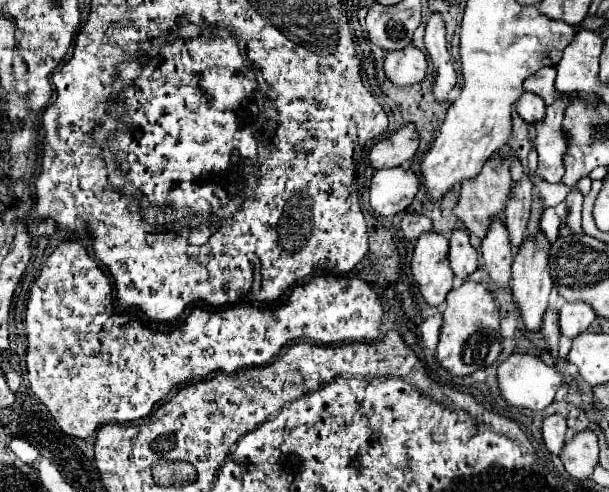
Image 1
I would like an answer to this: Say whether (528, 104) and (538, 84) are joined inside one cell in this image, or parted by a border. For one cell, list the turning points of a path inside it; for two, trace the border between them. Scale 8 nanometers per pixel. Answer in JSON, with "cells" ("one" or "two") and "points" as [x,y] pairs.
{"cells":"two","points":[[523,91],[531,92],[536,96],[540,96],[540,98],[542,98],[542,100],[544,100],[544,102],[547,105]]}

